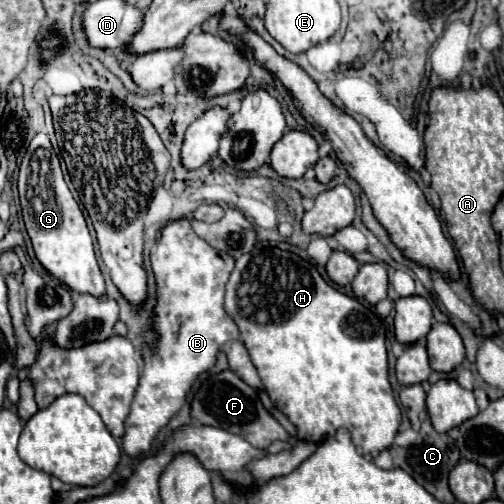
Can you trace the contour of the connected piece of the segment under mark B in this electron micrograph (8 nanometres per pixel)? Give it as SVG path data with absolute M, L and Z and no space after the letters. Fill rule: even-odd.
M178 219L162 229L150 263L158 285L156 327L160 341L156 349L144 349L144 373L122 437L122 451L130 457L150 451L158 431L184 405L194 379L216 363L216 355L226 341L238 339L238 327L224 311L224 285L234 269L234 259L228 253L212 249L192 231L188 219Z

